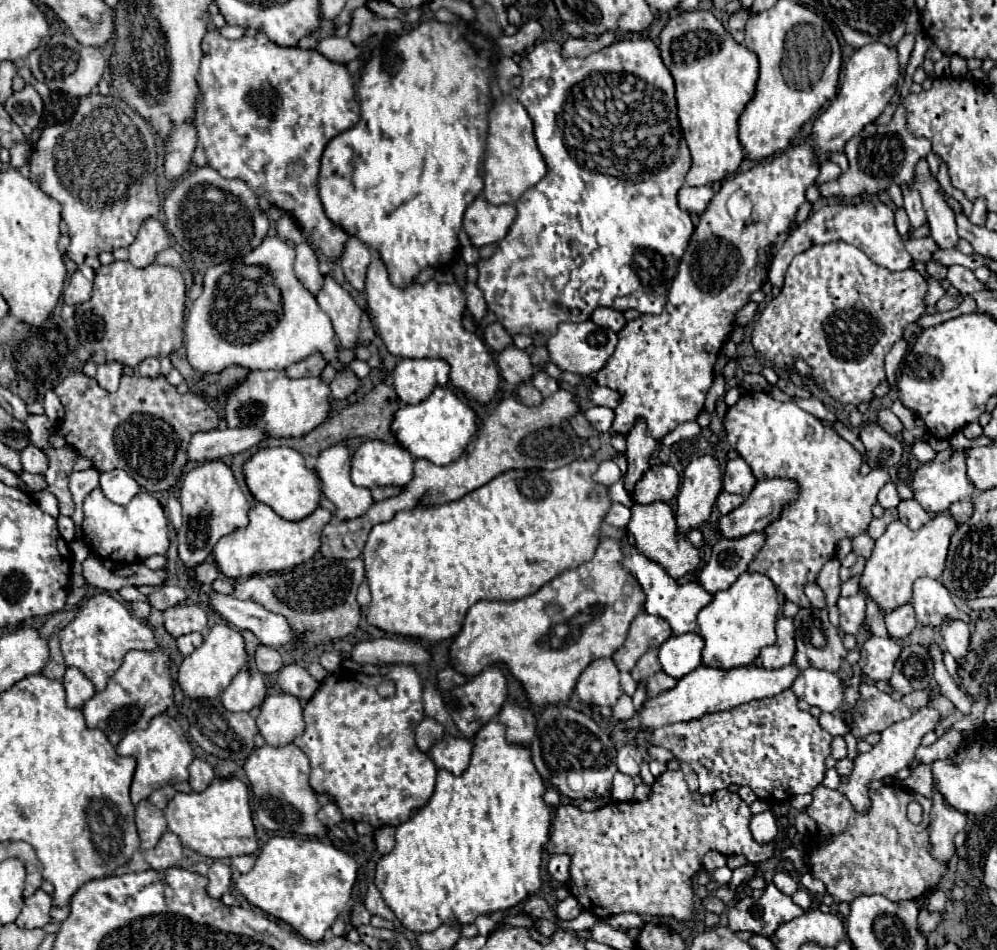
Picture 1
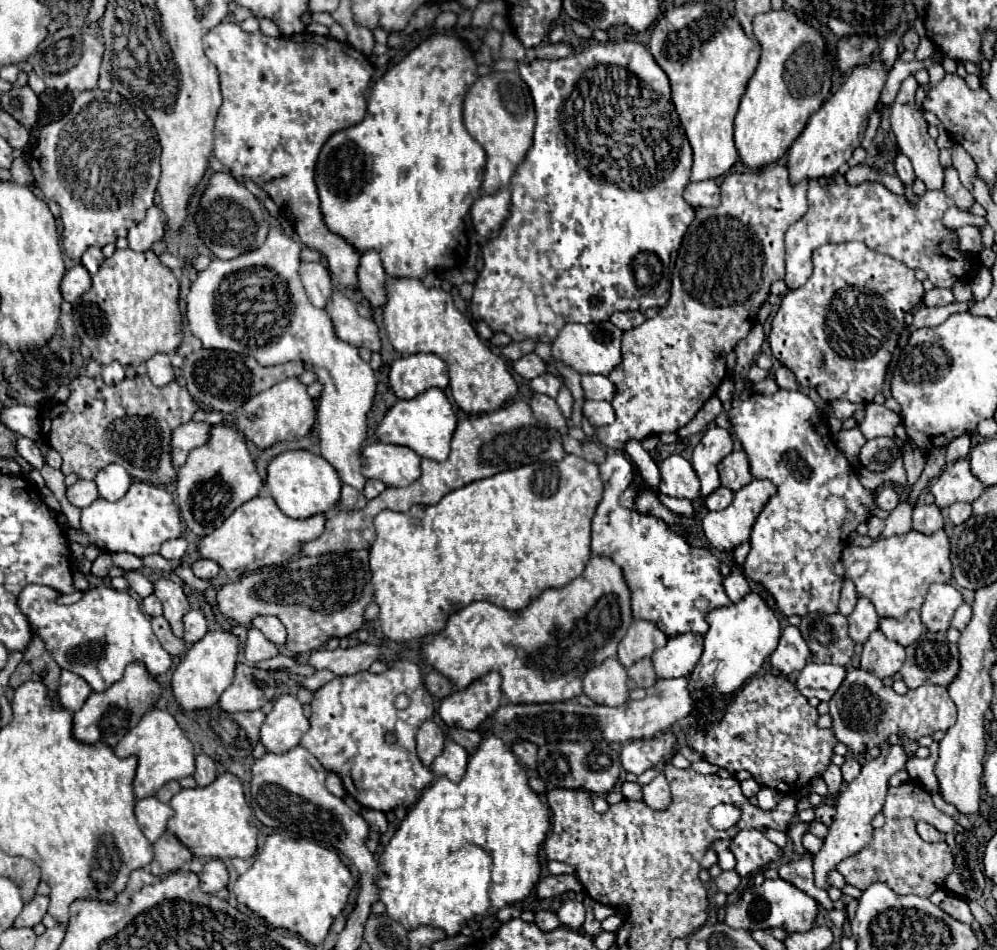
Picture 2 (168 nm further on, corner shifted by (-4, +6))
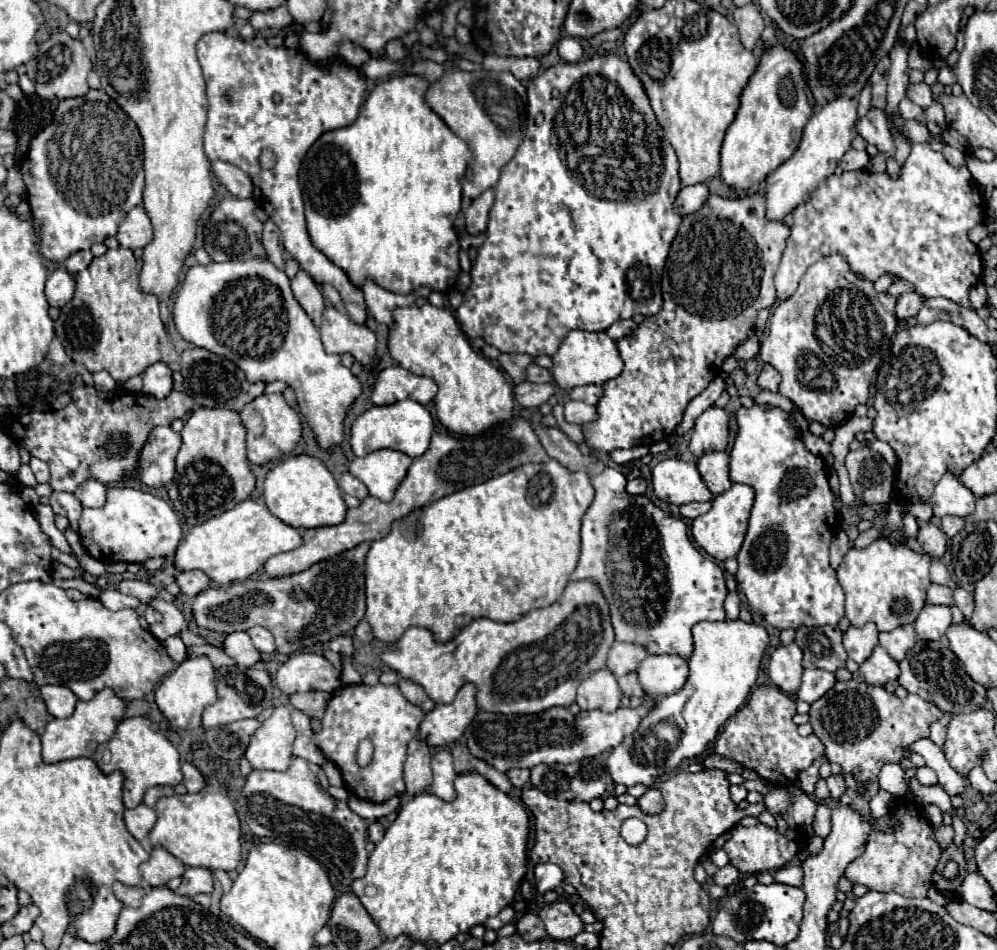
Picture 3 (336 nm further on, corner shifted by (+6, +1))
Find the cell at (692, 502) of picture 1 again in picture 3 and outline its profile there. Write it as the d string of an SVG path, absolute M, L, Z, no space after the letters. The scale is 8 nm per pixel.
M707 408L693 426L693 436L689 440L689 450L697 462L703 454L713 450L725 450L729 436L729 418L723 408Z

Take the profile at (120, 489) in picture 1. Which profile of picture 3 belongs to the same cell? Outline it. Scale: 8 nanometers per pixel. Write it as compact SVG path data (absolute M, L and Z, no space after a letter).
M87 480L87 482L83 482L77 490L75 490L75 496L77 496L77 500L83 504L83 506L87 506L87 508L99 508L99 506L103 506L103 502L107 500L107 484L103 484L103 482L99 482L99 480Z

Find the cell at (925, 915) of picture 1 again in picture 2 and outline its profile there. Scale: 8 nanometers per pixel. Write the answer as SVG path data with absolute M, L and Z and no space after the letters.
M947 895L945 901L939 905L945 913L949 913L951 917L955 917L957 921L963 921L963 923L971 923L973 921L973 915L971 915L971 909L967 905L967 899L963 897L957 897L957 895Z

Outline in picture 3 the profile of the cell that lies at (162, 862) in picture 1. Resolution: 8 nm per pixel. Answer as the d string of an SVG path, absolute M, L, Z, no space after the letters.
M153 848L149 860L141 864L141 876L149 886L165 886L171 878L181 876L183 872L183 862L163 848Z

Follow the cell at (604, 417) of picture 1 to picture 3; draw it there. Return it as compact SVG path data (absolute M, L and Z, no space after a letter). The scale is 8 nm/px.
M569 400L565 404L565 420L567 422L573 422L573 424L587 424L587 422L593 422L595 418L599 418L597 414L597 408L591 406L591 404L585 404L585 402L573 402Z

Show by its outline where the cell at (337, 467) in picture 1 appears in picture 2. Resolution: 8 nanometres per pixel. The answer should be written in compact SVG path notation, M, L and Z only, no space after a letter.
M271 225L267 241L259 249L235 257L231 261L213 257L211 263L197 273L197 279L191 283L191 289L185 297L189 329L203 343L203 347L251 355L263 367L299 361L305 369L327 369L331 377L317 377L317 381L323 385L321 397L317 401L321 455L337 469L345 485L351 485L361 491L365 487L365 477L361 475L359 453L367 435L367 411L371 409L375 397L375 373L369 363L359 357L355 345L343 343L335 337L335 329L329 321L327 311L311 305L299 279L299 253L301 245L295 239L287 237L277 225Z

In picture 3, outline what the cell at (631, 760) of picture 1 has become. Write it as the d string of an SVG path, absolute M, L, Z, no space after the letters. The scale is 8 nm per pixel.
M741 618L699 622L693 626L693 638L695 646L689 658L689 678L681 692L661 698L641 722L639 730L611 750L607 770L615 784L651 786L657 776L677 768L683 758L699 756L751 692L761 658L769 646L769 634L761 624L743 622Z

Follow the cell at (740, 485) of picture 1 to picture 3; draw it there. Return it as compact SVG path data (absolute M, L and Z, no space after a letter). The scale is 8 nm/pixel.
M711 452L697 460L697 470L711 490L711 494L719 496L731 488L729 480L729 454L727 452Z

